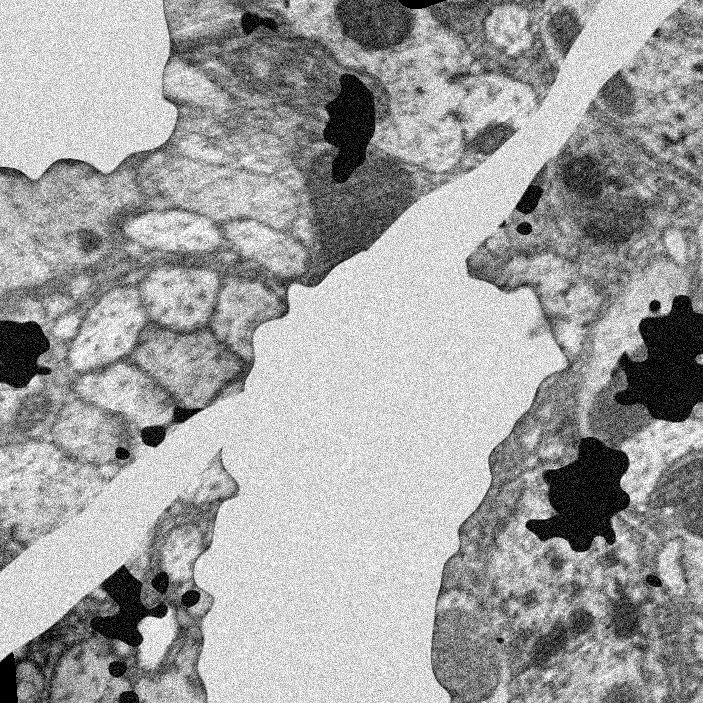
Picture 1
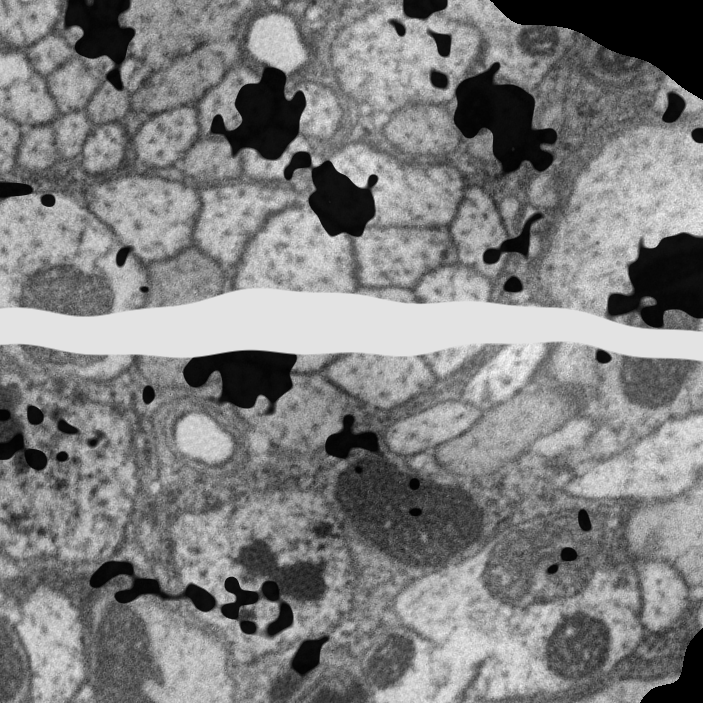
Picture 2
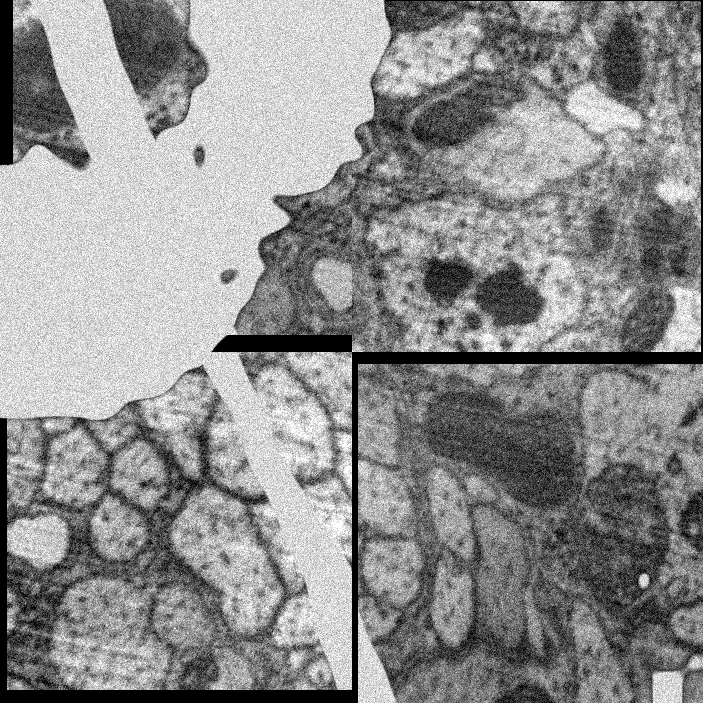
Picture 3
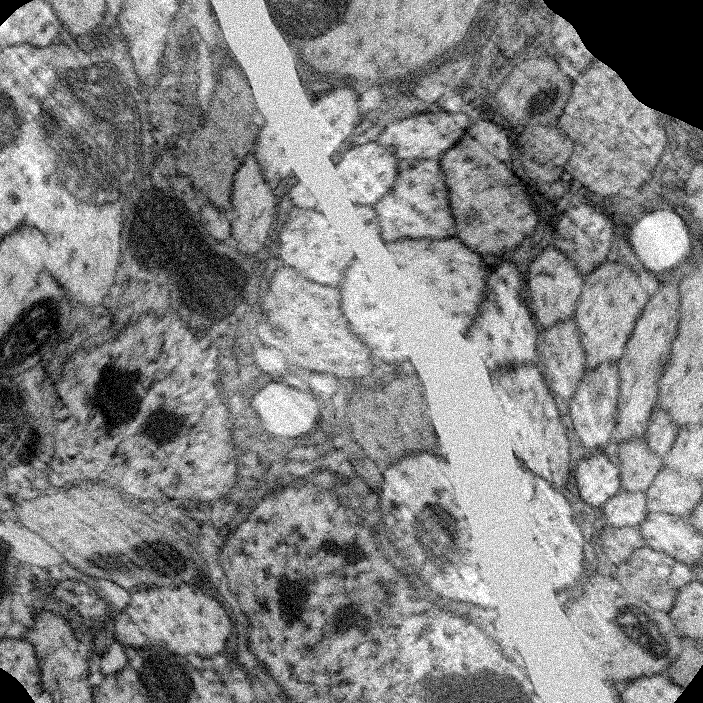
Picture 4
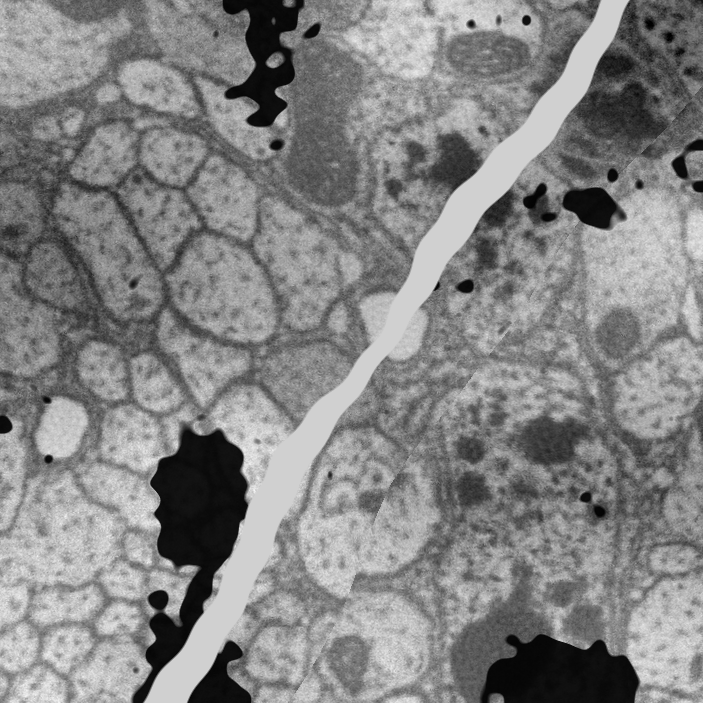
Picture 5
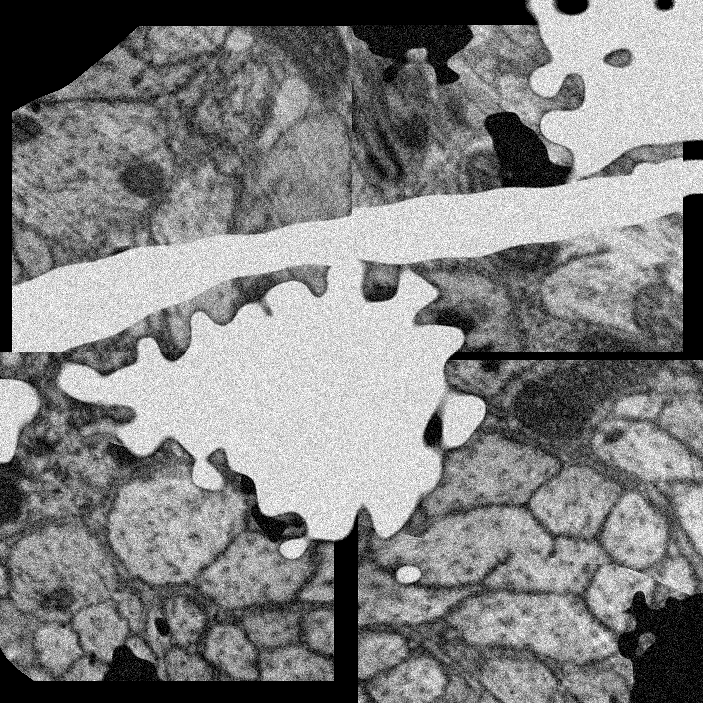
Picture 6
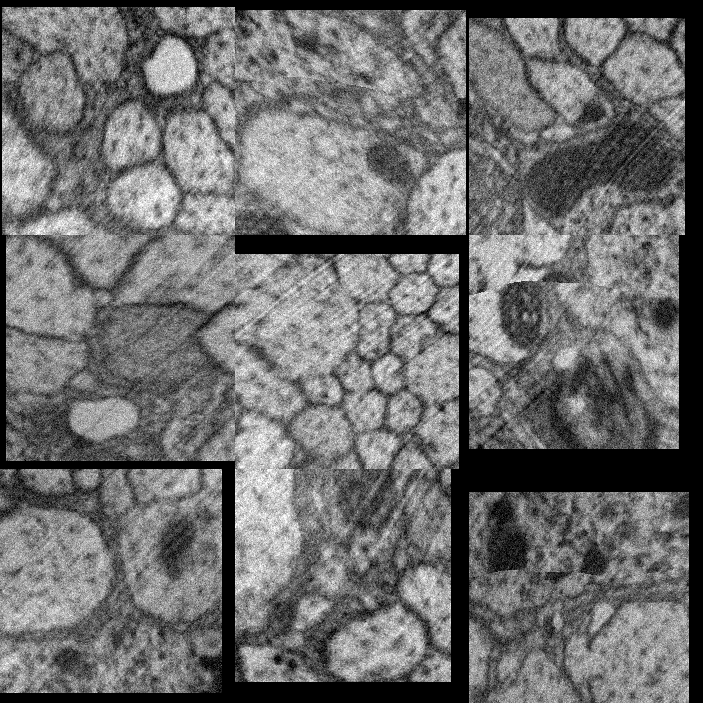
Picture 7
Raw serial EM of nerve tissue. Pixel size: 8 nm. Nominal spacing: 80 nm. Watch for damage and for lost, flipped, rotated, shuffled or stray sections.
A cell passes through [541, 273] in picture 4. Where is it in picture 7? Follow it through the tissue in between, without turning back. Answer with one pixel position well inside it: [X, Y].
[146, 192]

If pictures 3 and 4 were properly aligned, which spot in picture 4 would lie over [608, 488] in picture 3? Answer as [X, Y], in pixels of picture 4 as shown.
[97, 189]

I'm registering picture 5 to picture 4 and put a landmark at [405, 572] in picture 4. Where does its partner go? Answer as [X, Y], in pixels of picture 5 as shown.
[449, 492]

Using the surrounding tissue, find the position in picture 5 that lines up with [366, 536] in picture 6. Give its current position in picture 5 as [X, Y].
[268, 336]

